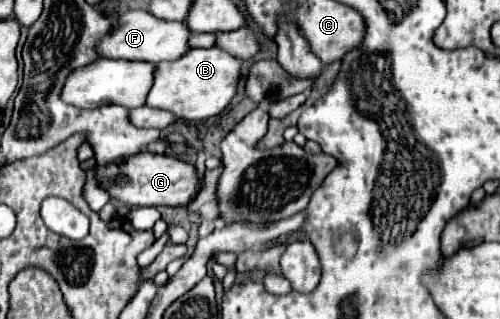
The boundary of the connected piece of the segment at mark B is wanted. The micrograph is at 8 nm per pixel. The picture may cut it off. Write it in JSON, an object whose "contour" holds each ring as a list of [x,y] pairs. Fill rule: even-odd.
{"contour":[[[218,47],[190,49],[186,55],[182,55],[182,59],[156,65],[154,85],[146,97],[146,105],[170,111],[178,119],[188,119],[188,121],[214,117],[222,113],[236,95],[240,67],[242,67],[240,59],[226,55],[226,51]]]}

